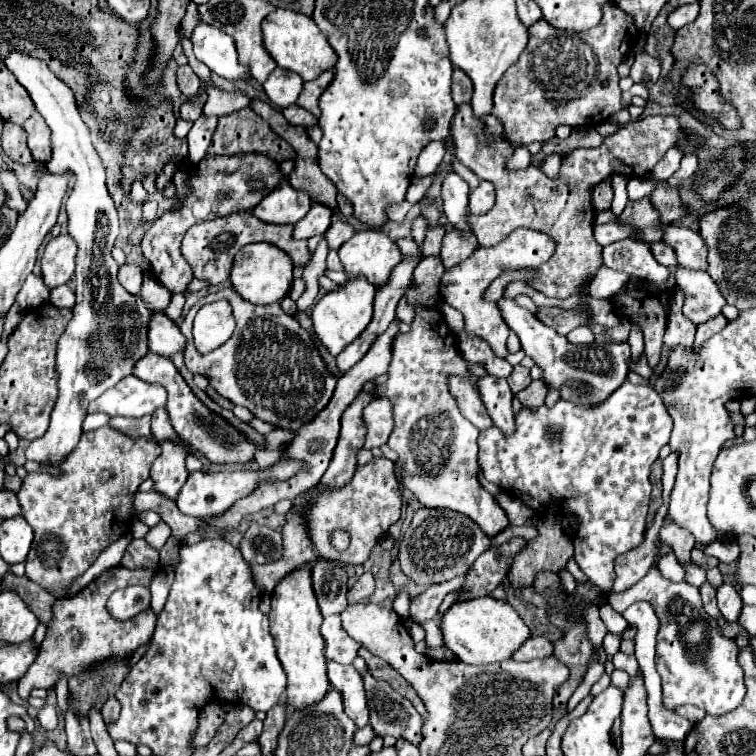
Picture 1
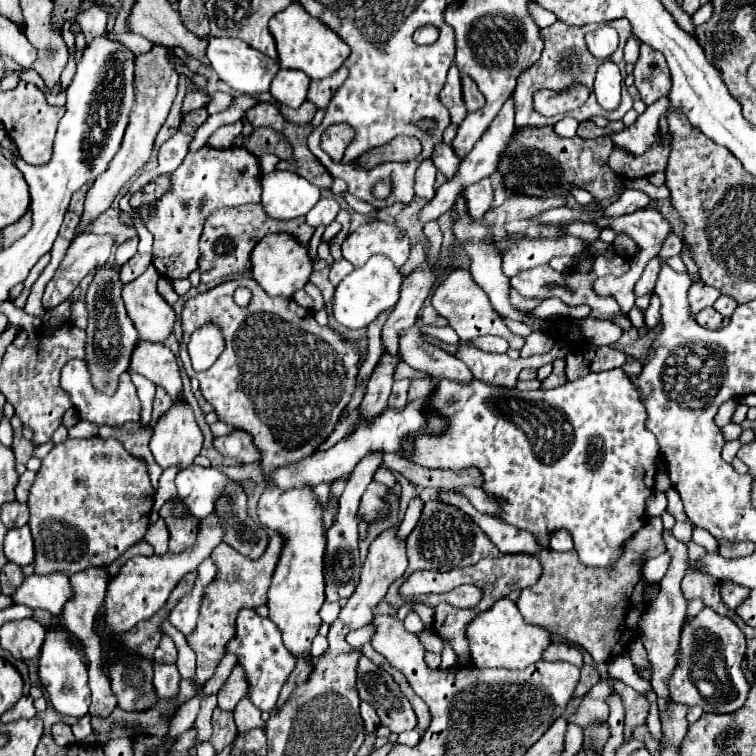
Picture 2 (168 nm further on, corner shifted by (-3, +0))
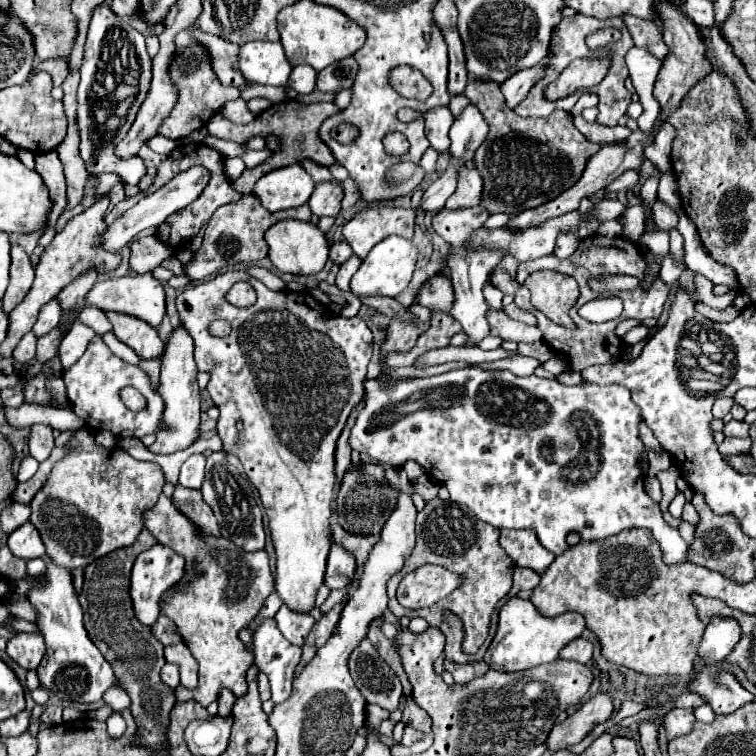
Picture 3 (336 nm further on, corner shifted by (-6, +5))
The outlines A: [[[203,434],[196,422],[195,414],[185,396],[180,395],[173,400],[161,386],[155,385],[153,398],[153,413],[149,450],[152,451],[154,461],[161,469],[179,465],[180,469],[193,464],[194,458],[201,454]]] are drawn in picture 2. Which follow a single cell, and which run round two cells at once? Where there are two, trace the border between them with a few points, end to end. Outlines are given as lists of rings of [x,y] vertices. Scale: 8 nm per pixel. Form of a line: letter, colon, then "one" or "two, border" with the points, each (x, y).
A: two, border (173, 400), (168, 409), (152, 424)

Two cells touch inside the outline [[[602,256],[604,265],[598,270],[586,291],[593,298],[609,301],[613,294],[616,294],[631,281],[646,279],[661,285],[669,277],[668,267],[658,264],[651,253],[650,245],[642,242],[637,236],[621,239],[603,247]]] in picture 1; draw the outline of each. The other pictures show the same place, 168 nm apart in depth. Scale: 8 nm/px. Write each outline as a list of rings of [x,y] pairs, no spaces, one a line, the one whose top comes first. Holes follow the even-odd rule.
[[[637,236],[603,247],[602,256],[604,266],[627,274],[631,281],[646,279],[661,285],[669,277],[668,267],[658,264],[651,253],[650,245]]]
[[[601,266],[596,277],[589,284],[588,293],[593,298],[602,300],[610,300],[613,294],[616,294],[621,288],[631,282],[627,274],[620,273],[616,270],[611,270],[608,266]]]

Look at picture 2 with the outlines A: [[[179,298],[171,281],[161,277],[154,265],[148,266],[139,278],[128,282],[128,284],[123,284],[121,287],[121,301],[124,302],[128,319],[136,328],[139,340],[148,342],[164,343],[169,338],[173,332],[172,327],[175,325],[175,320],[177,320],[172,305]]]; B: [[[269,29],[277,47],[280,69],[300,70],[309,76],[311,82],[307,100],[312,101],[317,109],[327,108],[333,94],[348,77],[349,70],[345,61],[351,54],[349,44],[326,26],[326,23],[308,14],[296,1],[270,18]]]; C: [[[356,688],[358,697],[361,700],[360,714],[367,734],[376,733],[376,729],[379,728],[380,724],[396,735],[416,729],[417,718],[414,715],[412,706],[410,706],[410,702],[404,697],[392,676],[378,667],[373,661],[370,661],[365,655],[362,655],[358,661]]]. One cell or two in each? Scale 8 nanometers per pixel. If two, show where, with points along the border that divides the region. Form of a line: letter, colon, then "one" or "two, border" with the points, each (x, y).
A: two, border (160, 276), (156, 283), (156, 289), (171, 305)
B: two, border (344, 65), (342, 64), (323, 78), (311, 79)
C: two, border (361, 701), (366, 701), (371, 706), (377, 714), (380, 723)

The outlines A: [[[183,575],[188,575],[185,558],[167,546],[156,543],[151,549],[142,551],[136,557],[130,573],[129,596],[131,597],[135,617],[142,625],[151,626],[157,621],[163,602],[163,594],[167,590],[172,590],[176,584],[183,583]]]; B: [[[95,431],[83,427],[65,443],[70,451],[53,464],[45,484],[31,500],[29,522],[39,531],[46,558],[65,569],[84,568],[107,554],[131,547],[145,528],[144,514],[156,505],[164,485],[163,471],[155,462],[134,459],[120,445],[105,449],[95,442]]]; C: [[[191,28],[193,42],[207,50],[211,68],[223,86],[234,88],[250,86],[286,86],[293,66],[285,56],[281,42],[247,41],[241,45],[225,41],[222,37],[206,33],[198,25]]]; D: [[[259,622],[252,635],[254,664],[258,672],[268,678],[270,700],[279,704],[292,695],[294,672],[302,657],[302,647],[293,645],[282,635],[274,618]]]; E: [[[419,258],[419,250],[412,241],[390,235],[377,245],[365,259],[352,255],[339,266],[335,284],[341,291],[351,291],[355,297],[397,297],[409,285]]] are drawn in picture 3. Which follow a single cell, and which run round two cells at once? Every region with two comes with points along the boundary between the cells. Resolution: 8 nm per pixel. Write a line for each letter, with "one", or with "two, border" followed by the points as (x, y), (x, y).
A: one
B: one
C: two, border (238, 45), (236, 59), (238, 68), (246, 83)
D: one
E: two, border (362, 260), (350, 278), (350, 289)

